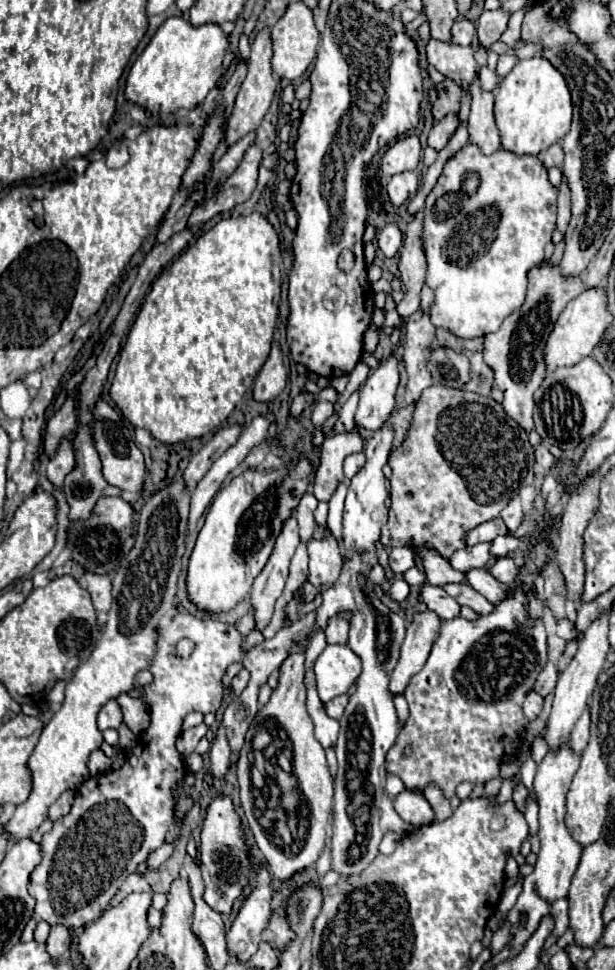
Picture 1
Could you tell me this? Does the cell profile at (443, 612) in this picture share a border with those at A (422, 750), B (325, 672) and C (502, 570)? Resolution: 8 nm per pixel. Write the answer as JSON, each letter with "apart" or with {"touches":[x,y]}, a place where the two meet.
{"A":{"touches":[451,619]},"B":"apart","C":"apart"}

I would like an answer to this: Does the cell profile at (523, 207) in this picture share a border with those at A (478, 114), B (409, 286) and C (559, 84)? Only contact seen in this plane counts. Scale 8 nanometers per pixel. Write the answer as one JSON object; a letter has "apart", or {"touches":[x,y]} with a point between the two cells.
{"A":{"touches":[482,151]},"B":{"touches":[424,247]},"C":{"touches":[520,154]}}

